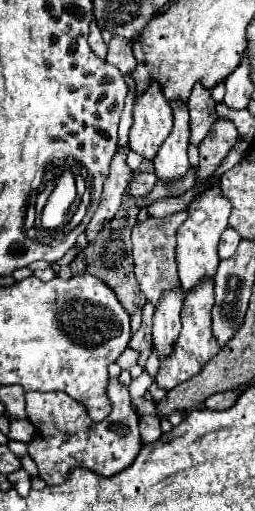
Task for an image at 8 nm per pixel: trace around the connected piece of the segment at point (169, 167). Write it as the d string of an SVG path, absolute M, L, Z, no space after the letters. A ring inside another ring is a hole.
M179 101L171 103L173 109L173 131L159 149L153 165L155 175L163 179L163 183L171 183L171 179L179 179L179 175L187 175L189 161L187 161L187 147L189 147L189 115L187 107Z

